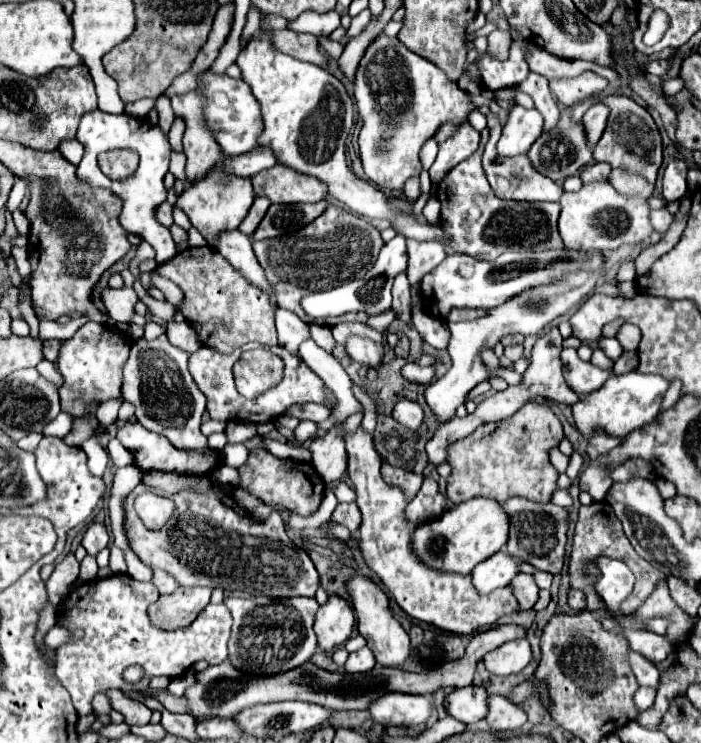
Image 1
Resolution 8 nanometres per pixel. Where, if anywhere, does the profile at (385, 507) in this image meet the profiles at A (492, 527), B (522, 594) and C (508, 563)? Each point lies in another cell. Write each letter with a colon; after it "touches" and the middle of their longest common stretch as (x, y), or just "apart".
A: touches (429, 564)
B: touches (514, 596)
C: touches (485, 592)

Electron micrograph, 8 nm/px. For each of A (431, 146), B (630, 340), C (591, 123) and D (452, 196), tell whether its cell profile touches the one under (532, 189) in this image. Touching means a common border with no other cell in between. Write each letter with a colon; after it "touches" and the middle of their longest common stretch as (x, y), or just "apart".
A: apart
B: apart
C: apart
D: touches (493, 188)

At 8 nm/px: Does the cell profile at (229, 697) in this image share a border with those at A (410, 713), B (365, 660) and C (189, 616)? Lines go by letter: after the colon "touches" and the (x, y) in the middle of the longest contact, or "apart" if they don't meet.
A: touches (400, 692)
B: touches (358, 672)
C: apart

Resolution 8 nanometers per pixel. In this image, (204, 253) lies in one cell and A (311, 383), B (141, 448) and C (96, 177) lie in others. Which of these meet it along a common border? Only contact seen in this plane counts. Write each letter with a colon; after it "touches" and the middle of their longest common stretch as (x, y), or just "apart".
A: touches (220, 351)
B: apart
C: touches (169, 259)

